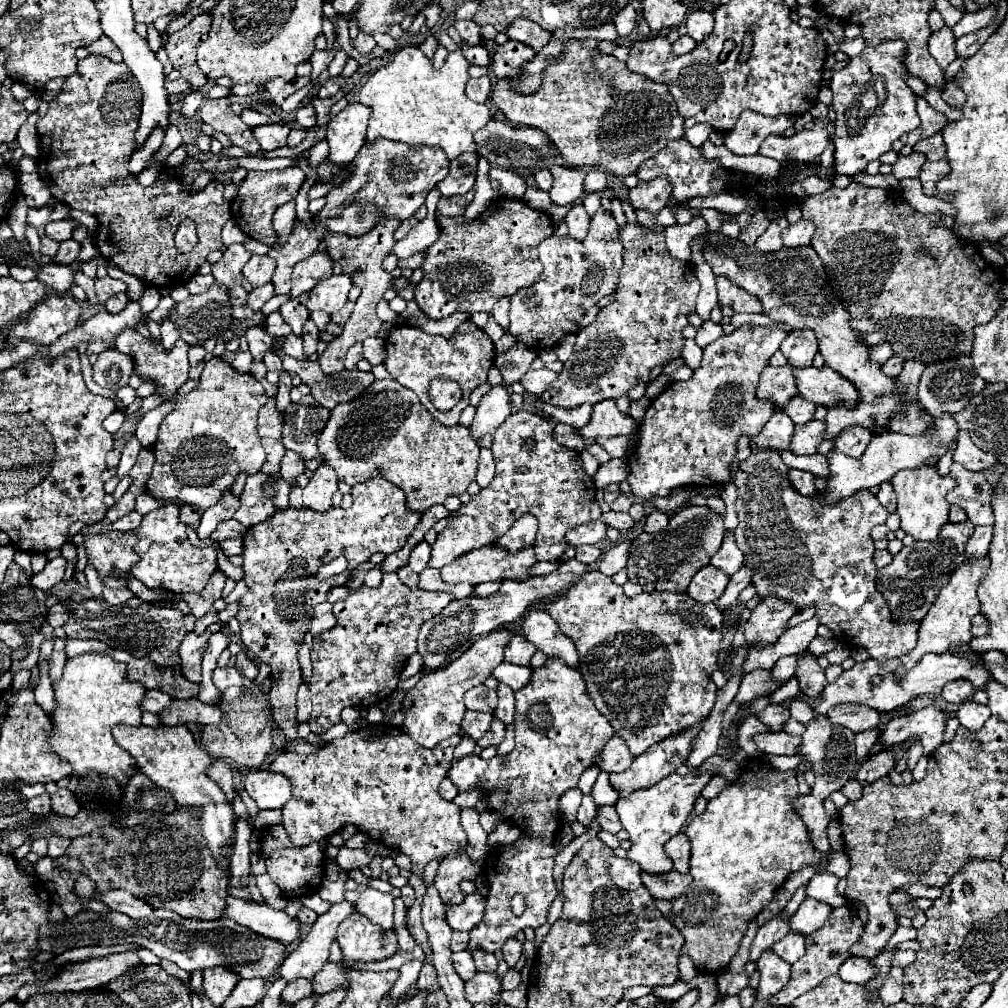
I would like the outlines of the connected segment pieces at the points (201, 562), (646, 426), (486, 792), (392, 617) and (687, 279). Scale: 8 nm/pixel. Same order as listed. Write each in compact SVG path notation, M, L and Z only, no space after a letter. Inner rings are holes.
M169 502L161 506L159 510L153 510L143 516L137 532L139 532L139 542L137 542L137 554L139 562L133 564L131 574L141 580L149 588L161 588L169 592L201 592L209 580L209 576L217 568L217 556L215 548L197 548L189 542L185 524L179 522L177 518L179 504Z
M743 324L735 328L731 334L715 340L713 344L705 346L701 366L687 382L671 382L667 392L663 390L649 406L645 418L639 424L637 436L639 444L635 446L633 454L627 458L629 464L629 484L633 494L645 502L651 496L669 496L675 488L691 486L725 486L733 480L731 464L737 456L737 440L741 436L753 438L769 416L773 414L773 400L757 398L755 390L759 384L761 372L769 366L769 358L779 350L779 344L785 340L787 332L779 330L777 326L759 326L759 324Z
M547 660L543 668L533 670L531 682L515 692L515 700L515 750L505 758L493 756L491 760L469 754L453 762L447 772L449 780L457 786L459 792L479 790L479 800L487 804L489 812L497 812L505 820L511 820L521 828L521 836L513 844L493 848L485 860L483 874L489 884L489 898L483 920L469 932L469 950L481 948L487 952L495 952L507 938L515 936L523 928L537 928L547 922L549 904L557 896L557 886L553 880L553 858L557 854L557 834L561 828L559 798L565 790L577 786L581 772L595 762L595 758L601 754L601 748L605 748L605 744L615 734L609 720L605 720L605 716L589 700L589 692L585 692L585 680L581 680L581 672L565 666L561 660ZM515 894L521 894L525 898L525 912L521 916L515 916L511 910L511 898Z
M389 572L383 574L383 582L377 588L361 586L345 600L333 604L337 624L329 632L315 636L311 648L311 732L323 732L337 724L345 706L365 708L389 698L397 688L407 658L417 650L421 624L437 616L451 600L445 592L413 590L399 580L397 572Z
M627 223L619 232L625 252L623 252L623 268L619 272L617 296L609 306L599 310L595 322L579 330L575 352L563 364L557 382L541 396L543 402L563 408L575 408L581 404L597 404L605 398L619 398L637 384L649 384L651 370L655 366L681 358L681 350L685 344L681 330L689 324L689 314L695 312L699 280L691 264L669 256L664 231L665 227L662 225L647 228L641 224L635 226Z

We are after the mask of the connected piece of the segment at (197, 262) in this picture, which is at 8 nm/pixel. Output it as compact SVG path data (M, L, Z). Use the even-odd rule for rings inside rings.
M87 56L79 60L77 72L67 78L59 96L49 102L47 114L37 122L41 154L37 172L45 186L51 190L55 200L62 201L73 209L85 210L87 214L97 218L95 230L95 244L103 258L113 262L127 274L137 276L147 286L159 290L173 290L175 286L187 284L199 270L199 266L207 260L211 250L223 248L221 230L223 224L231 218L231 204L223 198L223 184L219 180L209 182L205 188L191 192L191 186L181 184L181 174L177 168L169 170L169 180L161 180L161 176L151 184L143 186L135 174L127 170L127 160L133 154L135 132L137 132L137 116L141 114L139 108L141 88L133 74L125 64L111 62L105 56ZM183 218L191 218L197 226L199 242L189 254L179 254L173 244L173 236L177 226Z

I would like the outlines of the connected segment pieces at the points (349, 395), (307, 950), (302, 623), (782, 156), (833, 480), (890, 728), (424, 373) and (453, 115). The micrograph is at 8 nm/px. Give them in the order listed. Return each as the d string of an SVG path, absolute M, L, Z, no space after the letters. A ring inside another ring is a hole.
M283 354L281 358L283 358L283 368L287 372L297 374L303 380L303 384L311 388L313 398L329 410L333 410L337 404L355 400L365 388L369 388L375 382L373 372L341 370L337 374L325 374L321 372L317 362L295 360Z
M345 900L333 904L329 912L321 914L317 922L309 928L303 940L293 948L291 954L279 966L279 974L285 982L295 982L297 978L315 976L321 966L329 960L331 940L337 936L337 926L351 914L345 912Z
M373 478L365 484L357 484L351 490L353 496L353 506L349 510L343 508L331 508L329 512L321 514L315 512L311 508L285 508L285 510L277 510L271 520L265 520L261 524L251 526L245 536L243 536L243 570L245 570L245 584L247 584L247 594L239 600L239 612L235 614L235 618L241 624L241 632L239 638L241 642L247 646L247 650L259 660L269 664L271 668L271 688L267 692L271 710L273 710L273 720L275 724L281 728L281 732L289 738L295 740L297 738L297 708L295 708L295 694L297 688L301 684L301 670L299 670L299 662L297 662L297 650L303 644L305 634L309 632L309 624L311 624L311 614L313 608L321 602L327 600L327 592L333 586L345 586L353 568L357 568L357 564L367 562L375 552L385 552L391 554L395 550L399 550L407 536L415 530L417 522L419 522L419 514L411 512L405 506L405 496L403 492L383 480L383 478ZM337 556L345 556L349 566L343 574L337 574L329 580L319 582L317 580L317 570L325 564L329 564L333 558Z
M827 118L815 122L813 130L801 130L791 138L771 134L761 142L759 154L785 164L787 160L793 162L813 162L819 160L819 154L825 150L827 140L833 138L833 128Z
M945 412L939 418L933 418L929 428L925 428L925 432L917 434L917 436L907 436L907 434L897 434L897 432L889 432L887 428L879 428L873 432L873 438L865 450L865 454L855 460L849 458L845 454L837 454L837 452L829 452L829 486L823 492L823 498L833 504L845 496L851 496L853 492L861 490L861 488L873 488L879 486L885 480L891 480L899 470L905 468L919 468L919 466L927 466L929 458L941 458L945 452L951 450L951 446L955 444L959 426L953 418L953 414Z
M925 706L913 714L893 718L881 734L883 744L897 744L911 736L919 736L925 748L925 756L929 756L941 742L943 732L949 720L949 712L939 706Z
M465 320L457 326L457 330L453 332L453 336L447 340L445 336L433 336L423 332L417 326L409 326L409 324L401 324L397 328L393 328L389 332L389 336L385 338L385 350L387 350L387 360L385 360L385 368L393 374L393 378L403 384L405 388L413 390L421 404L445 426L455 426L459 424L459 414L465 406L469 406L469 394L483 382L487 382L487 370L493 366L495 360L495 352L493 352L493 340L483 332L483 328L479 328L477 324L473 324L471 320ZM441 378L441 380L455 380L461 390L463 396L459 400L459 404L447 412L437 410L431 404L429 398L429 384L431 380Z
M453 24L447 33L458 41L458 47L455 52L449 52L443 68L435 70L433 62L425 58L417 46L405 46L363 84L359 102L373 108L367 126L369 142L381 136L413 146L439 146L449 160L465 152L477 152L473 134L491 120L489 108L467 98L465 84L469 80L469 62L461 52L462 39Z

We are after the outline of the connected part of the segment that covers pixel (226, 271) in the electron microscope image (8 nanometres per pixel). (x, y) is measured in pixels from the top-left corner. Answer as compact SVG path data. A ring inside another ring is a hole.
M233 244L229 248L225 248L223 258L219 262L213 264L213 276L219 284L223 284L229 292L229 300L231 300L231 308L237 320L243 318L251 318L255 320L255 324L263 326L265 316L261 312L255 312L248 306L245 306L247 300L247 292L241 286L241 268L245 266L245 262L251 258L251 254L241 246L241 244Z

